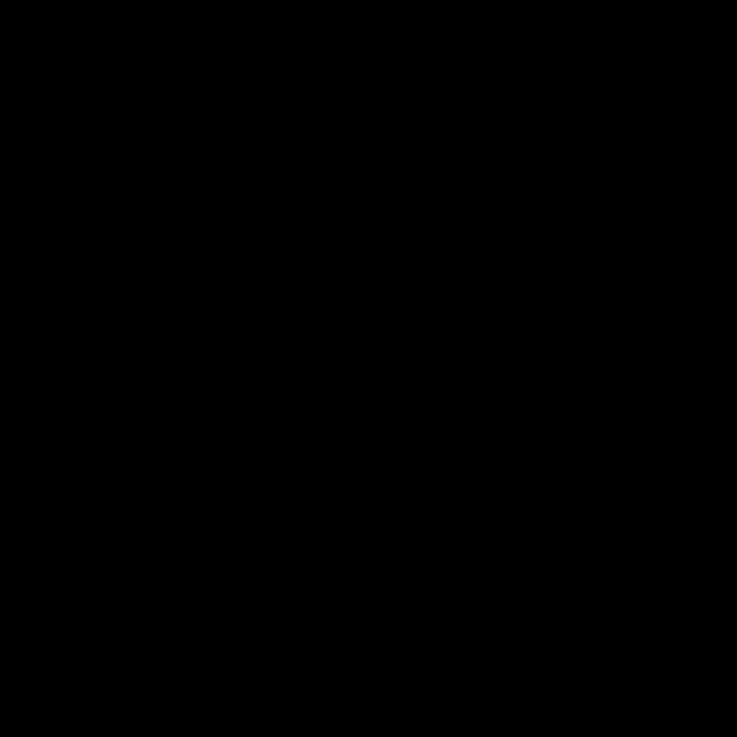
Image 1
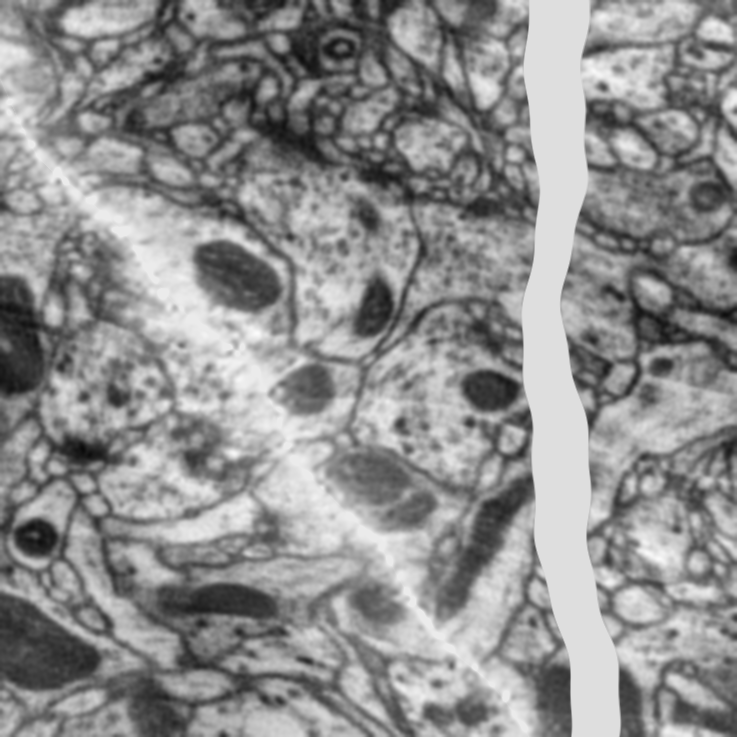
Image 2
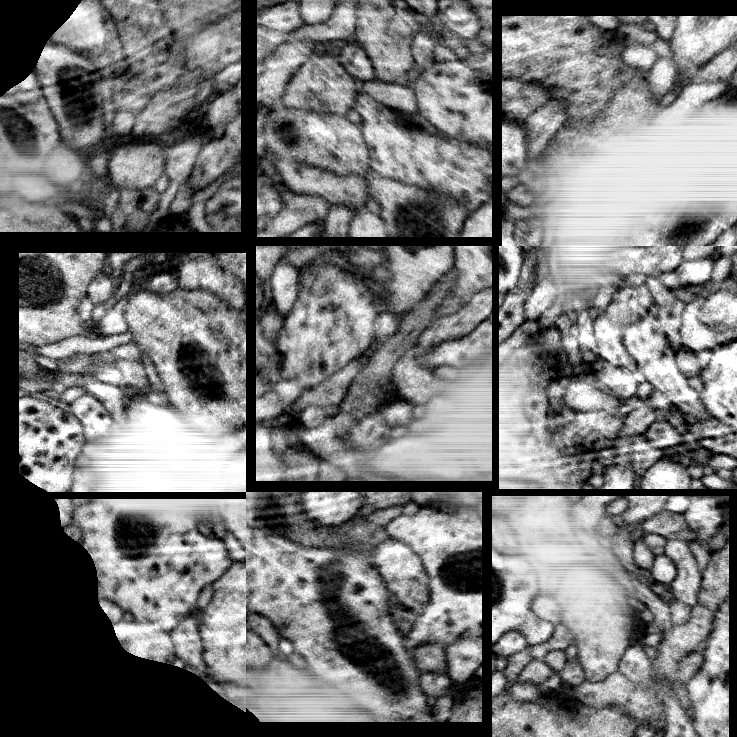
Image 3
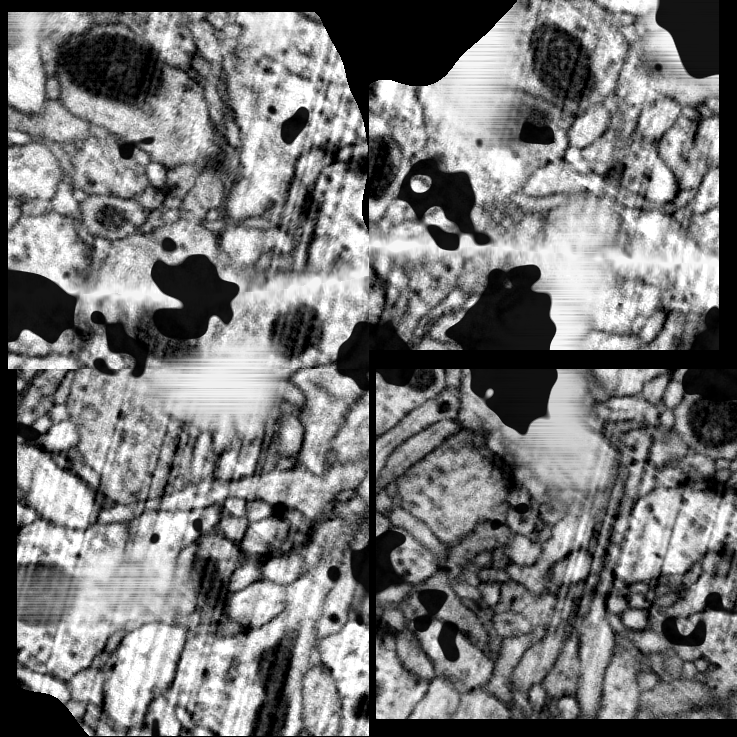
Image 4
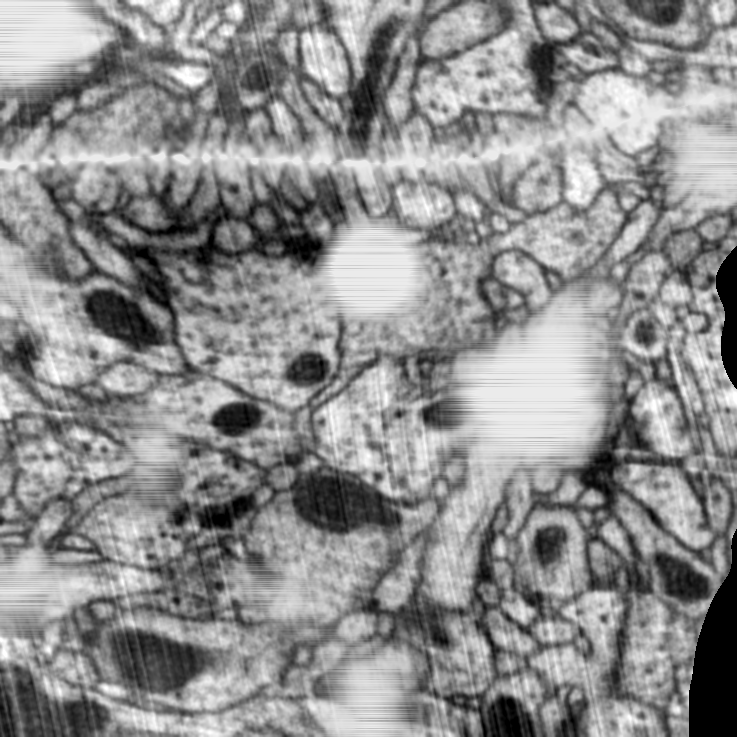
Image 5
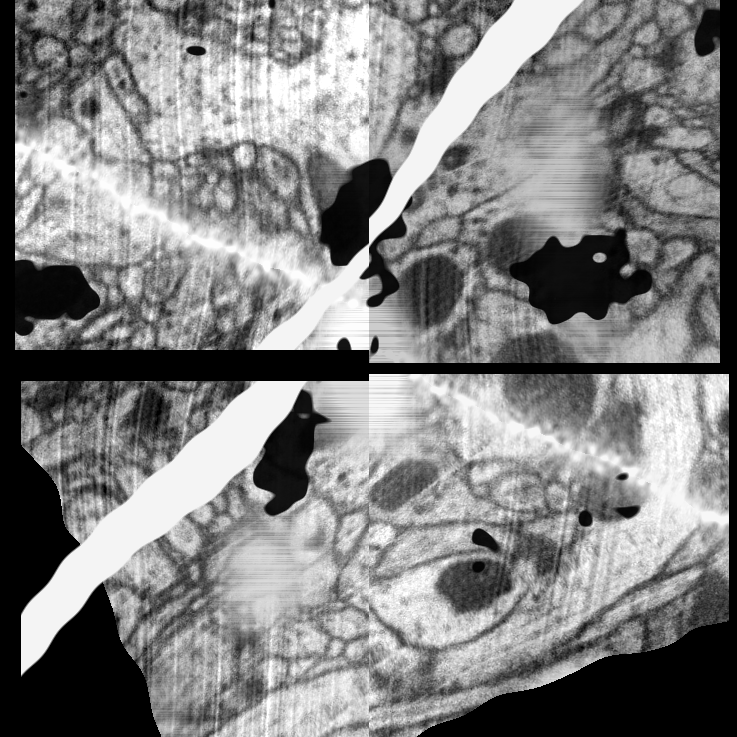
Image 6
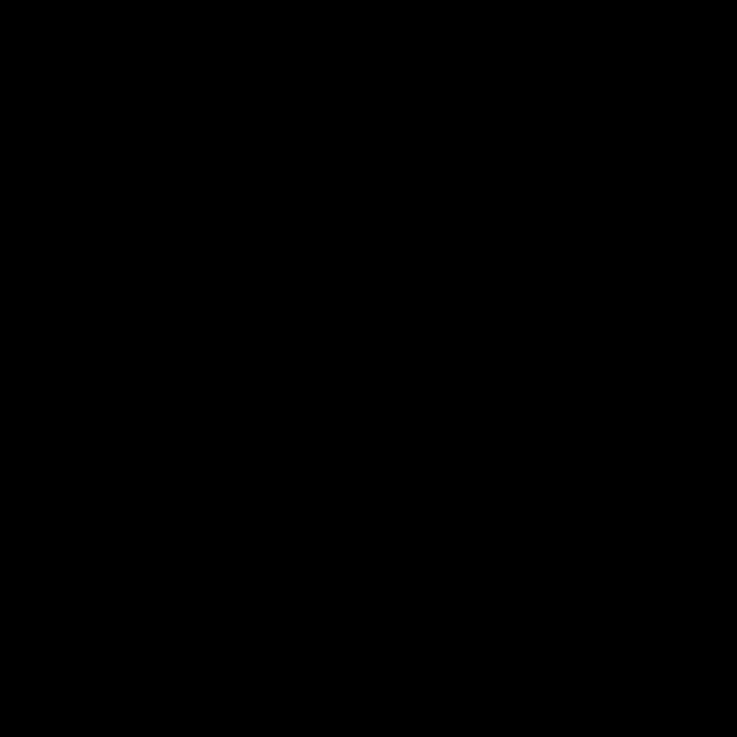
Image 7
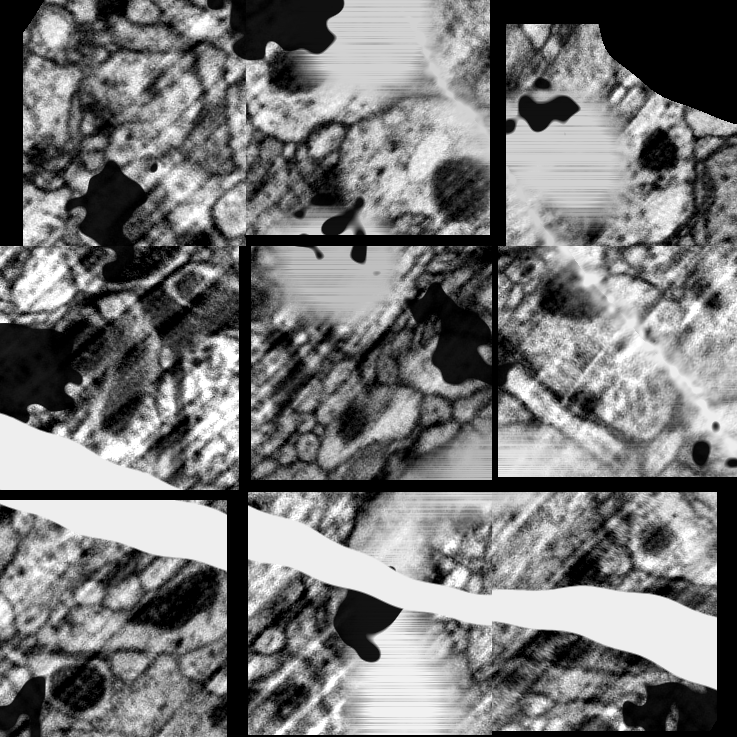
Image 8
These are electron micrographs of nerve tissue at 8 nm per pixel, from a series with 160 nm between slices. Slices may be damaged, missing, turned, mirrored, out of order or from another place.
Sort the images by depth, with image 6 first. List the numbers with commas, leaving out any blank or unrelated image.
6, 2, 5, 4, 3, 8

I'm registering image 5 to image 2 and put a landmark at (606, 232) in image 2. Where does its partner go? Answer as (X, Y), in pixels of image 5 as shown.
(470, 222)

